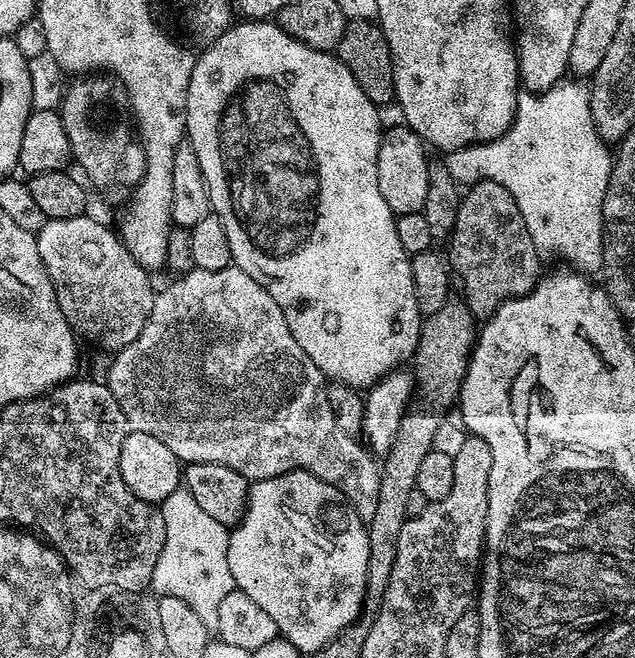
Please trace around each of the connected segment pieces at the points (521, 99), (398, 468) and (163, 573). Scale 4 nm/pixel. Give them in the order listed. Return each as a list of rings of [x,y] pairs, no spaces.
[[[564,78],[560,80],[559,83],[553,85],[547,92],[521,91],[516,97],[516,112],[513,114],[512,124],[500,136],[494,137],[492,140],[484,140],[481,144],[468,144],[465,148],[457,148],[449,151],[443,157],[447,170],[449,170],[456,183],[460,186],[471,186],[476,181],[483,179],[493,180],[502,186],[506,186],[506,190],[510,190],[514,202],[518,202],[518,210],[526,222],[526,230],[530,230],[530,238],[534,243],[537,240],[604,240],[604,215],[602,214],[602,206],[604,205],[604,195],[606,194],[608,179],[612,173],[614,156],[611,151],[608,153],[609,145],[598,134],[598,130],[594,126],[594,118],[590,114],[589,85],[581,82],[579,79],[571,79]]]
[[[456,298],[447,300],[442,310],[423,317],[420,337],[414,353],[414,361],[416,360],[414,384],[418,389],[418,400],[429,409],[420,408],[417,412],[409,410],[404,413],[402,422],[398,426],[398,434],[382,460],[378,506],[374,510],[374,518],[366,524],[370,542],[370,562],[368,563],[368,594],[364,597],[362,609],[365,617],[376,617],[380,603],[384,600],[386,586],[390,582],[390,570],[398,554],[398,534],[402,534],[402,526],[409,518],[406,514],[406,501],[410,490],[416,488],[422,458],[426,458],[426,454],[433,451],[436,443],[436,431],[441,417],[435,416],[432,412],[447,413],[451,409],[448,407],[451,404],[453,407],[457,403],[466,374],[468,357],[472,354],[472,345],[476,343],[477,331],[477,317],[472,315],[467,304]]]
[[[184,486],[170,494],[170,498],[159,505],[159,510],[166,526],[166,542],[158,558],[158,566],[154,566],[151,591],[157,597],[182,598],[182,602],[186,602],[186,606],[202,618],[202,626],[206,626],[208,633],[215,633],[218,605],[226,594],[234,591],[230,562],[226,562],[229,529],[222,522],[210,518],[210,514],[205,514],[194,494],[190,494]]]

